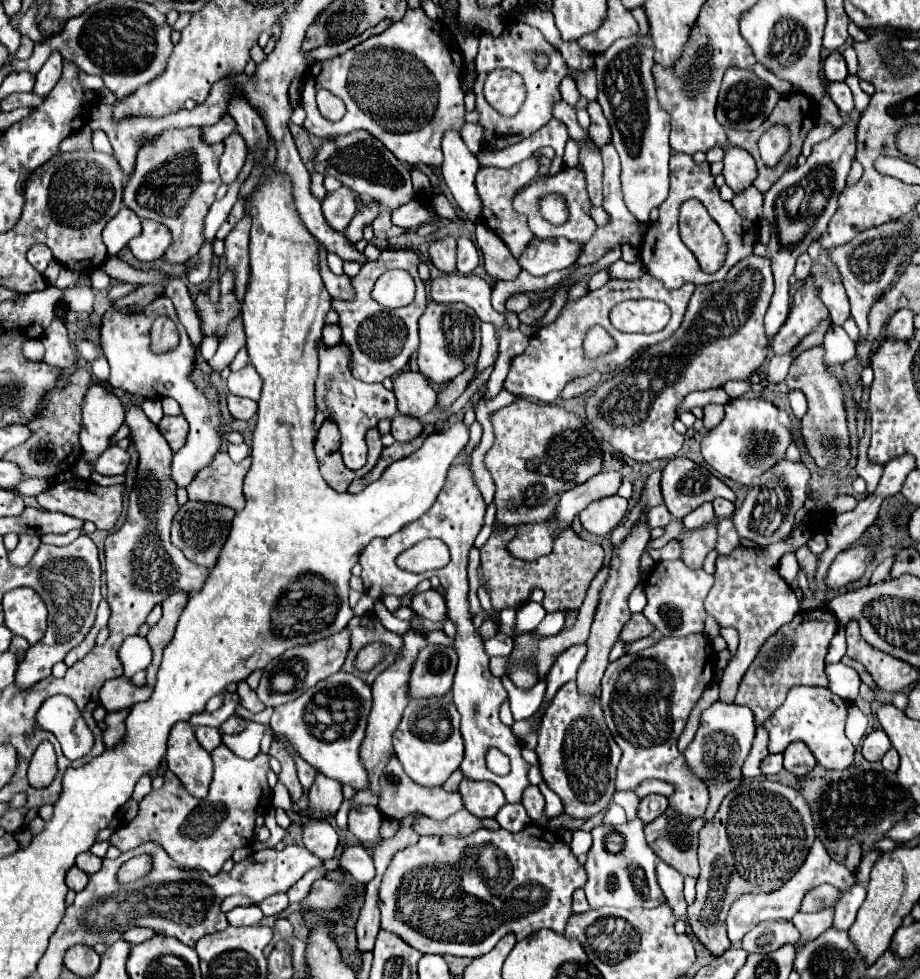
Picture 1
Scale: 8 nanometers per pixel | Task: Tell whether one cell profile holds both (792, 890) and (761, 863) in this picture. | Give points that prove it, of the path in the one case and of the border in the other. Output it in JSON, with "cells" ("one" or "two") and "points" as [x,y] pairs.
{"cells":"two","points":[[740,897],[742,894],[747,893],[773,892],[775,889],[782,887],[798,872],[800,866],[807,860],[809,852]]}

